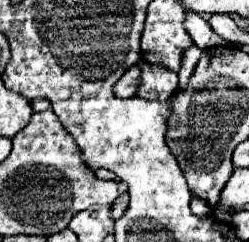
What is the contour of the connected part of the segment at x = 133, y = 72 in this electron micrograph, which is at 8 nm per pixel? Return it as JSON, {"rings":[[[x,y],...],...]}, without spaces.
{"rings":[[[139,64],[131,66],[113,86],[113,94],[117,98],[133,98],[139,88]]]}

